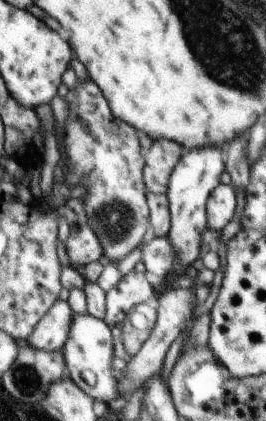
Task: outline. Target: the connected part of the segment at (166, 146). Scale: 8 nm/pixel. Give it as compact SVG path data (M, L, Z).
M160 139L152 141L146 153L146 160L142 174L145 176L147 192L164 195L167 180L174 165L183 155L184 148L178 143Z

